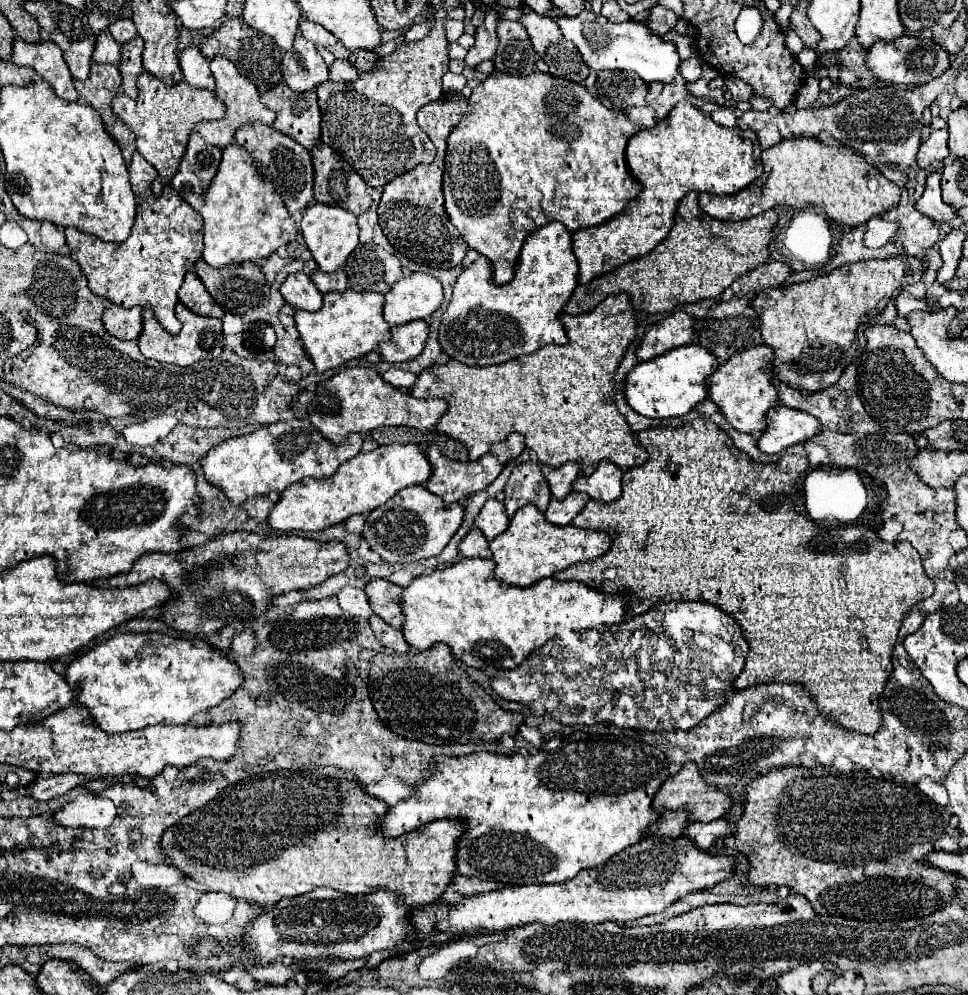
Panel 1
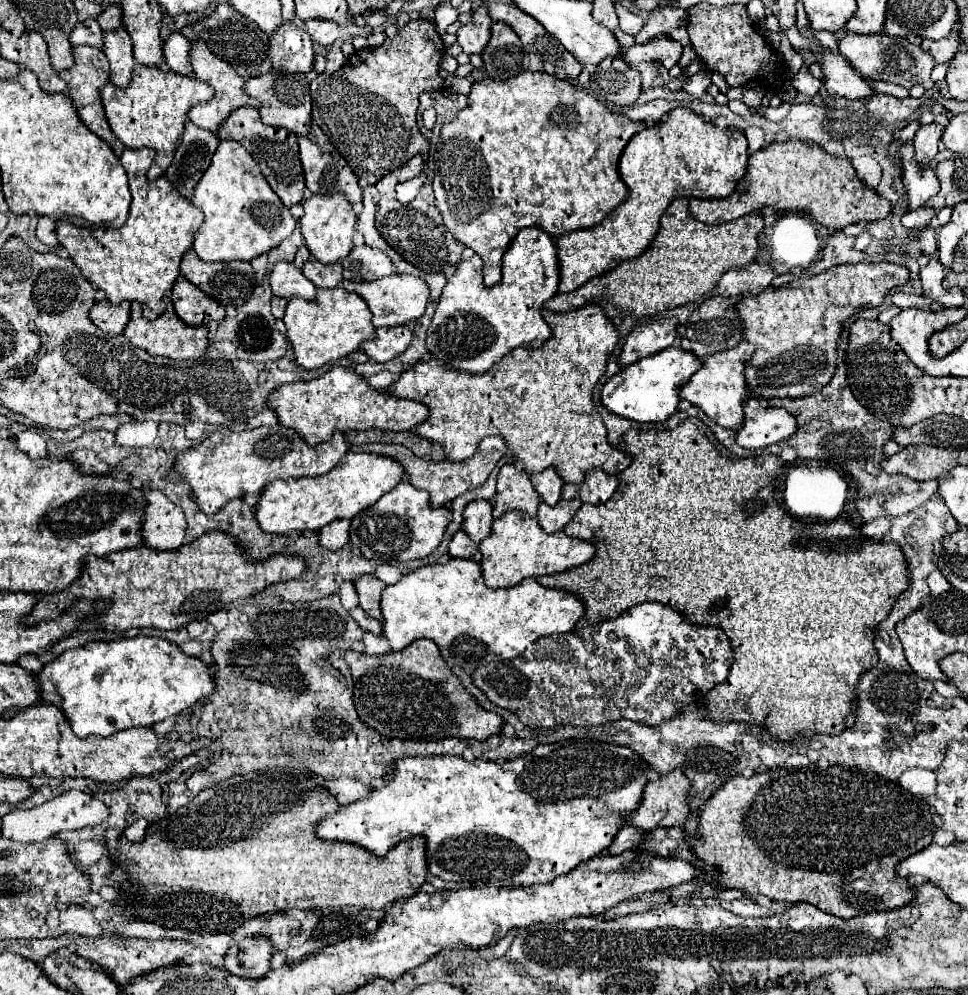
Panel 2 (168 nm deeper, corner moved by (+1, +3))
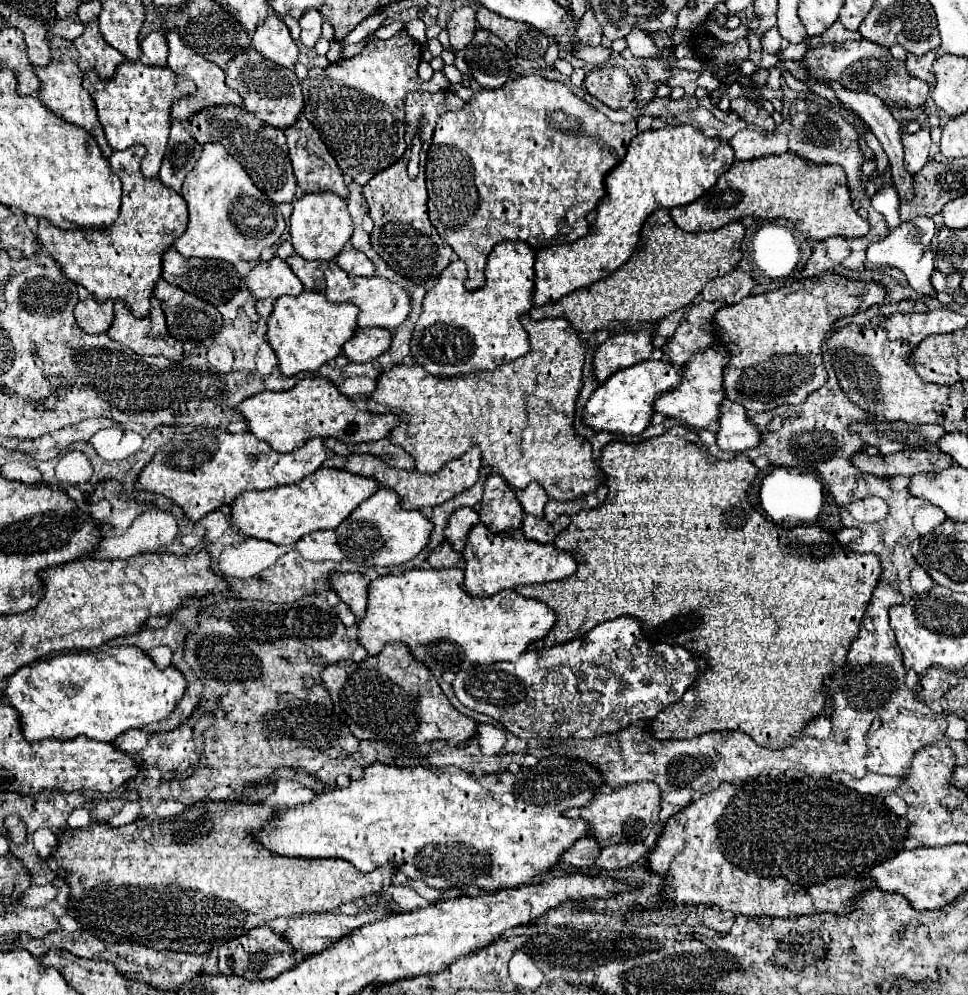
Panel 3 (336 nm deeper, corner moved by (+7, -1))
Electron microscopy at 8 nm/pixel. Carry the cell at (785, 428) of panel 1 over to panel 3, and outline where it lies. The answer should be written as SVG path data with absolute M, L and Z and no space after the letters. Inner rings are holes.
M729 399L721 403L721 419L719 419L719 433L717 433L717 445L723 451L737 451L743 453L747 449L759 447L761 431L757 431L757 425L747 417L747 411Z

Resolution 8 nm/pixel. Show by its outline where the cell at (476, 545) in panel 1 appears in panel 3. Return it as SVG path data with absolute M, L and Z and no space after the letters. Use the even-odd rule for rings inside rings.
M443 541L431 555L429 555L429 563L431 567L437 567L437 569L445 569L445 567L457 567L457 569L463 569L465 567L465 559L461 553L453 551L451 549L453 545L449 541Z

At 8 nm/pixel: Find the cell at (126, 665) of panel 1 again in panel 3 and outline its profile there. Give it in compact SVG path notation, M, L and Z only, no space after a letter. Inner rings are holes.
M123 645L123 647L109 647L99 653L63 653L53 659L25 665L9 677L3 695L19 711L23 721L21 729L25 739L29 741L39 741L47 737L75 739L79 735L85 735L95 741L115 741L129 729L145 727L153 721L167 719L175 711L177 703L183 699L185 689L187 679L177 667L169 665L161 669L139 647Z

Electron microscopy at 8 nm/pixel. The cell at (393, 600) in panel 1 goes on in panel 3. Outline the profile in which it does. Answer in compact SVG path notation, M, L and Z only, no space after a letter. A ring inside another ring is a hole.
M333 573L331 581L333 591L341 597L343 603L351 607L355 617L365 617L367 611L367 589L369 579L361 573Z

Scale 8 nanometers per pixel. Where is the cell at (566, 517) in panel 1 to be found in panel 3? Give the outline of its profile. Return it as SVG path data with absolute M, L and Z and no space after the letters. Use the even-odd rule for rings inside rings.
M525 515L523 519L523 533L527 539L533 539L537 543L553 543L559 531L563 531L569 525L567 515L559 515L555 523L549 523L547 519L537 519L535 515Z

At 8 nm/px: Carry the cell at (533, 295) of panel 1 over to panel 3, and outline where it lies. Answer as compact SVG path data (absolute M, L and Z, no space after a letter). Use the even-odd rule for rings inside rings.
M503 241L497 243L489 255L489 263L485 267L485 285L477 291L467 291L467 265L461 259L453 259L435 287L431 287L423 299L423 313L415 325L411 339L411 353L417 363L431 375L465 375L477 371L493 371L497 365L509 363L517 357L529 353L529 335L521 327L521 315L529 313L533 307L535 293L535 249L523 241Z

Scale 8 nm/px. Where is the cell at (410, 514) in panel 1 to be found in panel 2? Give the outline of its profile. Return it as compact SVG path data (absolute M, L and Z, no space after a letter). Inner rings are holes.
M399 483L393 491L385 493L373 507L361 511L359 515L355 515L351 519L351 531L349 531L349 543L353 547L357 547L361 551L363 557L367 559L375 559L377 563L401 563L401 561L411 561L411 559L421 559L427 557L429 553L433 553L437 549L437 545L441 543L443 531L447 527L447 523L451 523L451 511L441 507L441 509L433 509L429 505L427 499L427 491L419 491L415 487L411 487L411 483Z

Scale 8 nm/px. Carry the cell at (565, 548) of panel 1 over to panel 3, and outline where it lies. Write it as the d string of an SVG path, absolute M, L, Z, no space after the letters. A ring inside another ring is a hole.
M477 523L471 529L463 557L467 563L465 589L477 597L489 597L501 589L515 589L519 585L559 581L573 575L577 565L567 551L561 551L555 545L537 545L535 541L527 539L521 529L503 531L501 535L497 535L491 533L483 523Z

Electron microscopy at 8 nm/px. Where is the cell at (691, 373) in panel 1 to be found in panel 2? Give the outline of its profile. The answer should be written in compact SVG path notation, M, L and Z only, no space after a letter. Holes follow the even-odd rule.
M679 347L663 349L655 355L639 359L633 365L621 367L601 389L601 403L613 415L633 419L637 423L663 423L679 405L679 387L701 367L701 361L693 355L685 355Z

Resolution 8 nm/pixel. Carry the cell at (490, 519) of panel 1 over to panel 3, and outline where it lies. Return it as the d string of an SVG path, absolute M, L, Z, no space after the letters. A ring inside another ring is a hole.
M461 507L451 515L449 525L445 529L445 537L453 545L455 551L463 551L463 547L467 543L467 537L469 537L469 531L477 523L479 523L479 515L471 507Z

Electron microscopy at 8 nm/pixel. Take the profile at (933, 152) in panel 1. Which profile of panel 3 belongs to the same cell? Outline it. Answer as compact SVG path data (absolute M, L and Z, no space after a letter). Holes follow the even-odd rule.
M921 129L917 133L903 133L903 149L905 149L905 169L909 173L917 173L929 159L931 137L929 129Z

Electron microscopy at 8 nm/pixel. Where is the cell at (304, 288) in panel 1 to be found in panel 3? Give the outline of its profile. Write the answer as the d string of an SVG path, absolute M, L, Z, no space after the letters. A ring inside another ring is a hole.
M273 257L265 263L257 263L253 271L245 277L245 283L255 295L255 299L277 299L281 295L299 295L303 291L291 267L279 257Z

